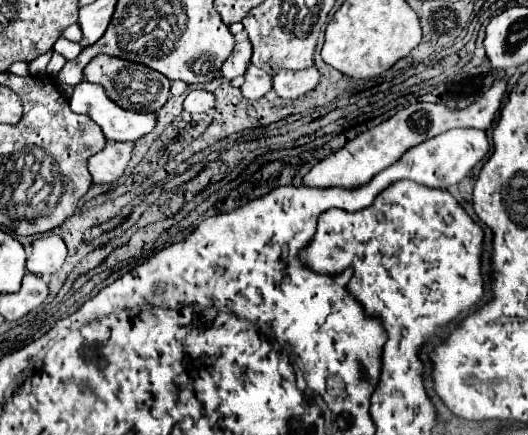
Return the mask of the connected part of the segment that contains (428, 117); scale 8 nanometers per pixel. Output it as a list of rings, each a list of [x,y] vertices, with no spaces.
[[[507,76],[495,80],[493,86],[483,96],[479,96],[479,100],[475,100],[471,106],[467,106],[463,110],[453,110],[453,108],[449,108],[445,104],[439,104],[439,102],[411,104],[411,106],[399,110],[389,120],[381,122],[379,126],[373,126],[367,132],[359,134],[357,138],[347,142],[337,152],[323,158],[321,162],[317,162],[305,174],[303,184],[305,186],[319,186],[319,188],[327,188],[327,186],[357,188],[361,184],[367,184],[377,172],[381,172],[381,170],[389,168],[391,164],[395,164],[403,156],[403,152],[407,152],[409,148],[425,142],[427,138],[433,138],[433,136],[437,136],[445,130],[459,128],[459,126],[487,130],[493,124],[493,118],[495,118],[495,114],[501,106],[501,100],[503,100],[505,92],[507,92]]]

